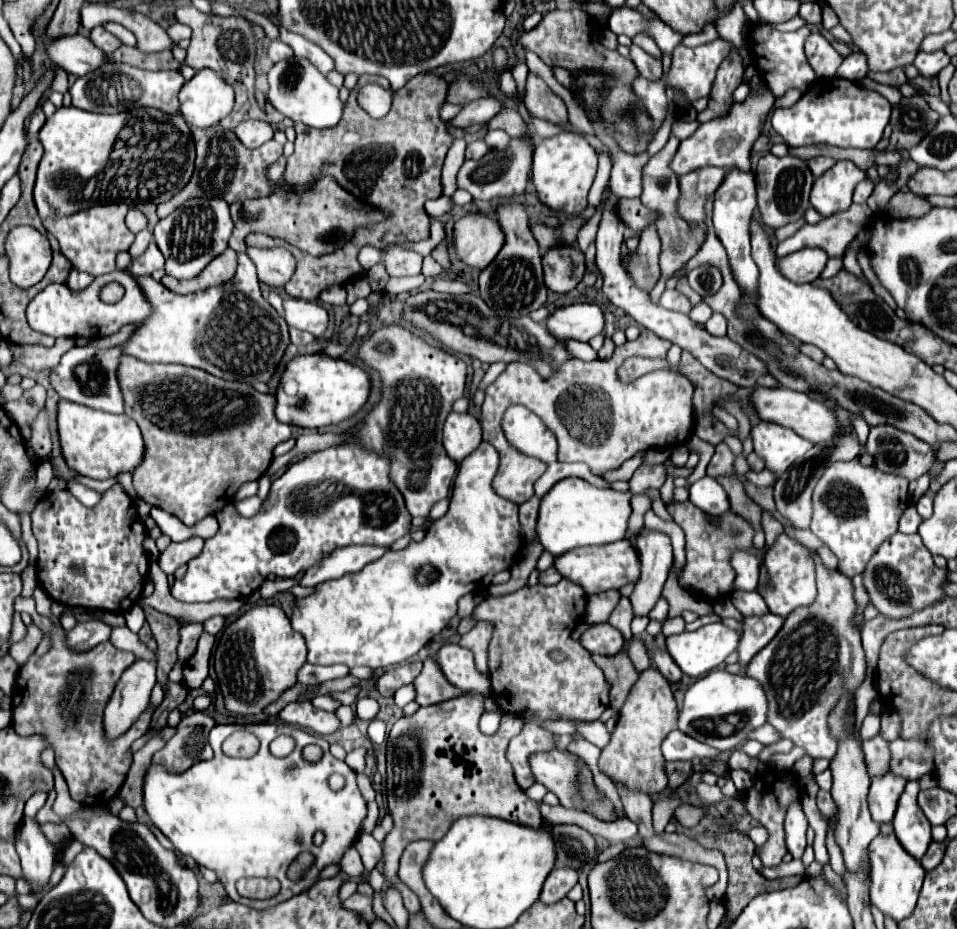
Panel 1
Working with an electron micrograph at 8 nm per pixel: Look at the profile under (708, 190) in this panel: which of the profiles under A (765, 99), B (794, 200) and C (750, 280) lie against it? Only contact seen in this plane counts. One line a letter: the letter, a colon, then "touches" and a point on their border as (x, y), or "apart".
A: touches (704, 166)
B: apart
C: touches (720, 184)

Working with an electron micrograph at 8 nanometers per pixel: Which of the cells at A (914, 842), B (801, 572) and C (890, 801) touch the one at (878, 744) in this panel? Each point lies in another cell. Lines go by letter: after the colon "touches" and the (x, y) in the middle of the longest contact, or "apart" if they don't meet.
A: apart
B: apart
C: touches (881, 775)

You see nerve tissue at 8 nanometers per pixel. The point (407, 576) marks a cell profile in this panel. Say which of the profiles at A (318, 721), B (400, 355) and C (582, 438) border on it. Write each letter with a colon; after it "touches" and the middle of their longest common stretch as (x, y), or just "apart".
A: apart
B: touches (453, 481)
C: touches (496, 474)

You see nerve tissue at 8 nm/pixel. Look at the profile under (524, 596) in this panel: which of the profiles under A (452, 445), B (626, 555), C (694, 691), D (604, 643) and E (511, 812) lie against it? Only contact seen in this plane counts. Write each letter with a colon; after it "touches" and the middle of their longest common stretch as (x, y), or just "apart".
A: apart
B: touches (577, 584)
C: apart
D: touches (583, 647)
E: touches (507, 749)

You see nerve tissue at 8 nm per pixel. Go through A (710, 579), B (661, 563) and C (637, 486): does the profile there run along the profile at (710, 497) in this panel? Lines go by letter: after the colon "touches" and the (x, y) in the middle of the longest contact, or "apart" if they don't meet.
A: touches (697, 507)
B: apart
C: apart

